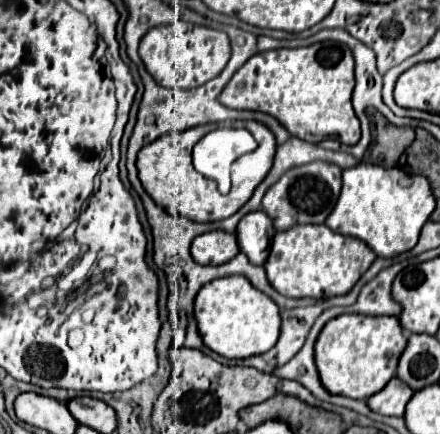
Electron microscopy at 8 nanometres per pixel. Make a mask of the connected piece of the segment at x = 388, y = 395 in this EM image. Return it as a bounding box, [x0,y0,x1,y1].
[369,379,413,417]

